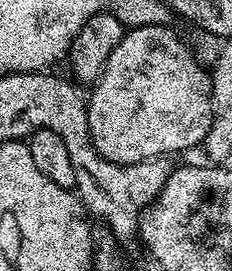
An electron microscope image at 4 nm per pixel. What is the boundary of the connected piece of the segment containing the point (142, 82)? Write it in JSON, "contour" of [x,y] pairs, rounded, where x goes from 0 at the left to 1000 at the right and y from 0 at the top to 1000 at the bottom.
{"contour":[[[603,92],[565,100],[534,118],[530,140],[504,159],[504,173],[487,173],[487,203],[470,203],[470,218],[453,232],[444,269],[422,299],[409,303],[384,343],[375,373],[375,421],[384,424],[384,483],[392,487],[392,524],[409,535],[431,579],[448,579],[457,594],[483,594],[509,609],[569,609],[595,594],[638,594],[647,579],[698,579],[707,572],[741,572],[737,565],[772,565],[784,550],[823,550],[871,539],[875,517],[892,509],[892,487],[909,465],[918,439],[918,395],[909,391],[909,273],[884,251],[858,244],[849,214],[823,199],[823,181],[789,151],[750,151],[737,140],[733,103],[720,92]]]}

